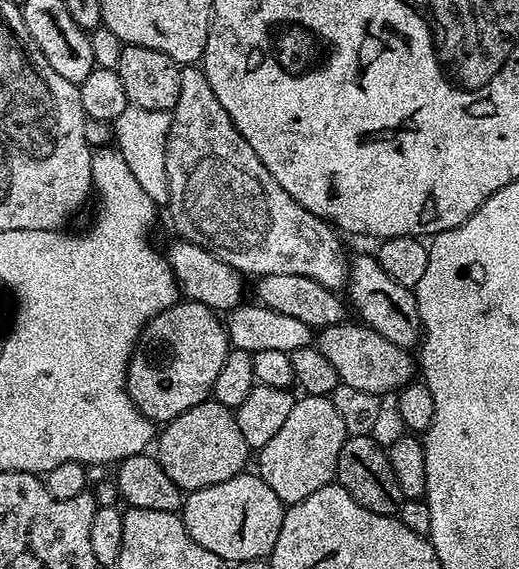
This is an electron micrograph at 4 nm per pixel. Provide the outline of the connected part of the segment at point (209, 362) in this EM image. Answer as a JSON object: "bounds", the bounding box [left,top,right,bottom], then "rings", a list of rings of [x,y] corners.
{"bounds":[126,300,231,423],"rings":[[[179,300],[146,322],[146,326],[142,328],[126,372],[126,390],[132,403],[148,420],[155,423],[165,423],[196,407],[201,401],[207,400],[208,394],[213,390],[216,374],[220,372],[220,367],[224,367],[224,359],[230,354],[231,348],[223,318],[215,310],[204,307],[204,303]]]}

